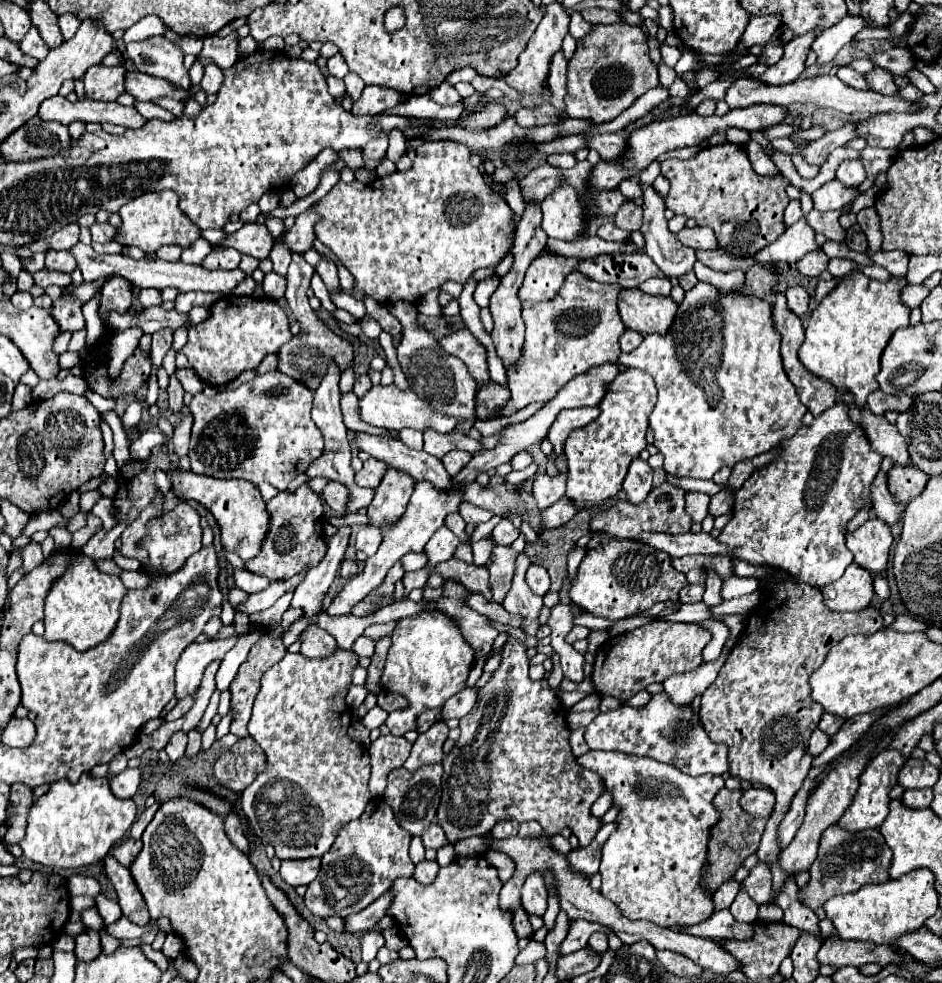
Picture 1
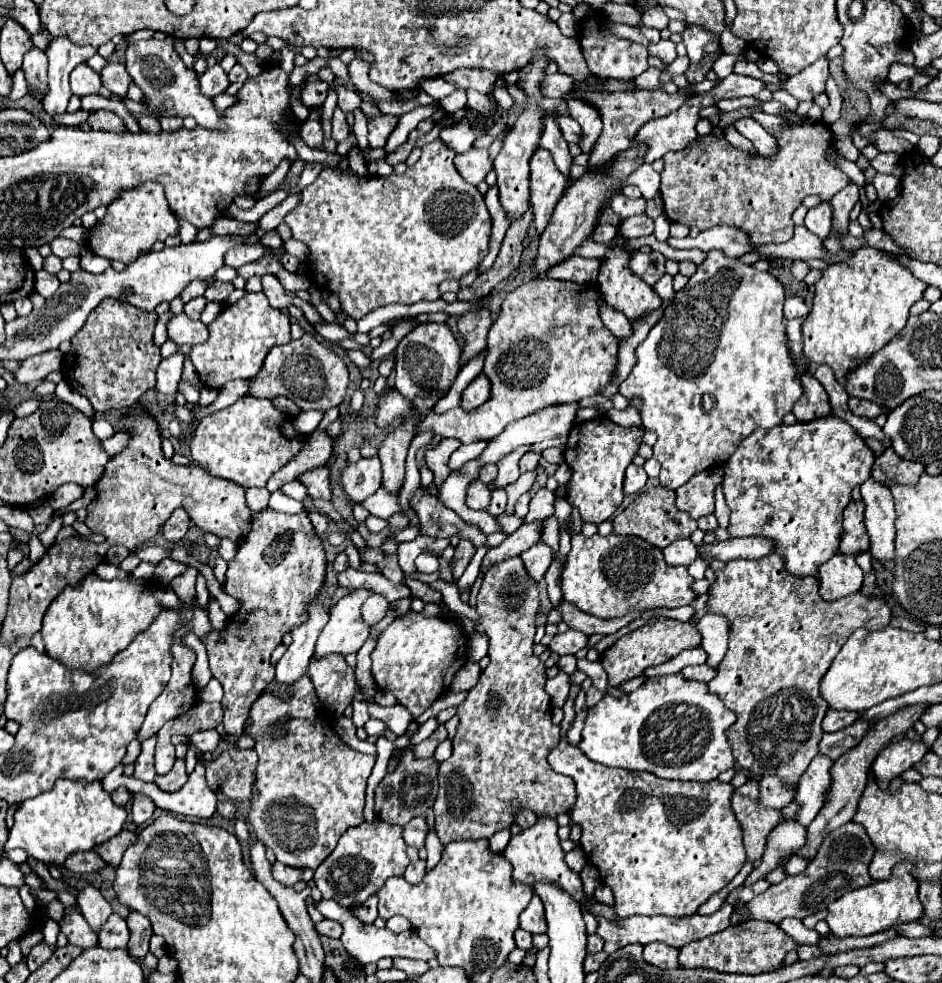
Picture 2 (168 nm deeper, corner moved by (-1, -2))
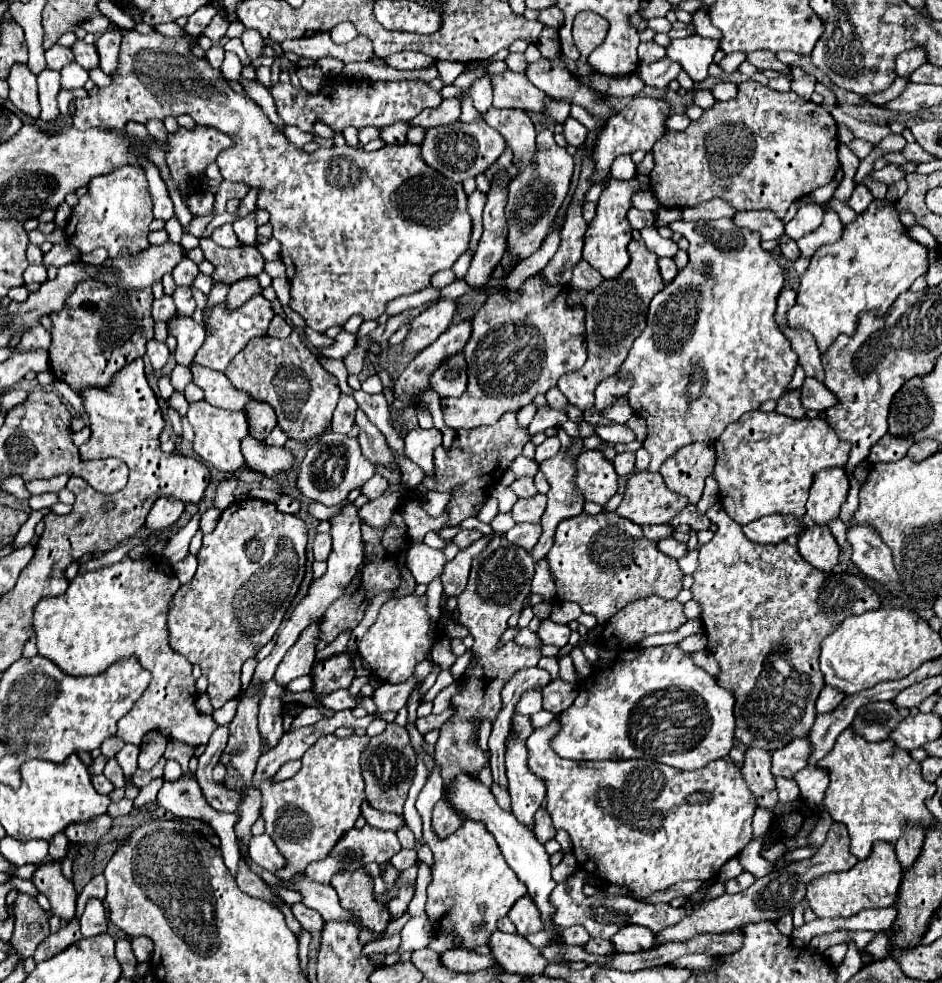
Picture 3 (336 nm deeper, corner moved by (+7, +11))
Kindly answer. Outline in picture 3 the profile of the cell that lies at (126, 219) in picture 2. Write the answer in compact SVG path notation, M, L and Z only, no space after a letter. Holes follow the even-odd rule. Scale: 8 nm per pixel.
M118 168L118 172L110 172L110 176L96 176L88 184L88 194L80 198L78 206L74 206L72 218L64 228L66 238L80 252L88 254L98 246L108 250L108 256L114 258L120 248L128 248L132 252L148 246L148 226L154 220L152 214L152 198L148 190L148 180L142 168Z

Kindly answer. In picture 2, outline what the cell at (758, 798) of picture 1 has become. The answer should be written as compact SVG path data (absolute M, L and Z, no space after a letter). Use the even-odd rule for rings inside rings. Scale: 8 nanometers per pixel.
M762 777L760 785L762 785L760 801L764 807L782 809L790 801L794 801L796 789L786 789L786 785L782 785L782 781L778 781L778 777Z

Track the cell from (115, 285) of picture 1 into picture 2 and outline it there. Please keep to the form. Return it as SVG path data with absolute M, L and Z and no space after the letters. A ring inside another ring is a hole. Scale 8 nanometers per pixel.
M112 297L104 299L72 339L74 367L62 369L64 379L72 389L88 397L92 409L98 413L134 405L156 385L156 369L162 357L160 347L152 341L154 325L156 313L142 313L142 309Z

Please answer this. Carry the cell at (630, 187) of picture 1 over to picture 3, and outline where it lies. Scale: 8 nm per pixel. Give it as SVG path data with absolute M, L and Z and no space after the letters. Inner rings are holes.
M618 156L618 160L614 160L614 164L612 164L612 176L616 176L616 180L632 180L636 176L636 166L634 166L632 158Z

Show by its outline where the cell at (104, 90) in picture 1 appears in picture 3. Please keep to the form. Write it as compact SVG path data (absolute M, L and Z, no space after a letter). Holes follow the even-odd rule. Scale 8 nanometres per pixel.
M54 46L46 52L46 62L48 62L48 68L52 70L62 70L66 64L74 62L74 54L70 48L64 48L64 46Z

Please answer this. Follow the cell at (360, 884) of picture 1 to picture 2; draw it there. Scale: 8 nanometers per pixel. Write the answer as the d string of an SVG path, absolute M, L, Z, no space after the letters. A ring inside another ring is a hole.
M380 819L374 823L364 821L362 825L344 833L330 857L326 857L326 861L322 861L322 865L314 871L314 881L324 899L332 899L344 907L350 907L352 903L364 903L384 885L388 877L404 875L408 863L402 827L384 823Z

